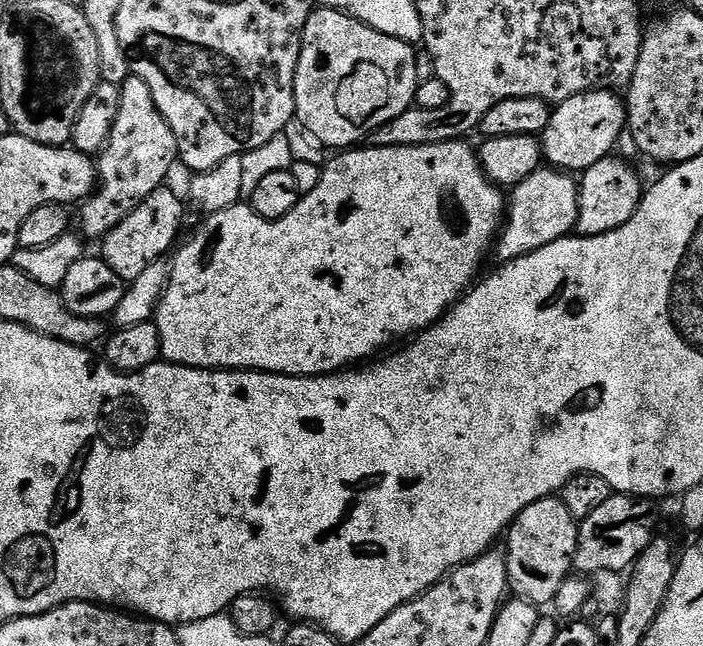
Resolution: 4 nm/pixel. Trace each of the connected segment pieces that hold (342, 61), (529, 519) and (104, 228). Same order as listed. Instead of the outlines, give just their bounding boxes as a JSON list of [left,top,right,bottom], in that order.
[[294,7,417,150],[506,496,579,606],[78,75,179,241]]

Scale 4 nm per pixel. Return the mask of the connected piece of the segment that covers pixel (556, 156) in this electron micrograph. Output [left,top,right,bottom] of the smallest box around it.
[539,91,628,174]

